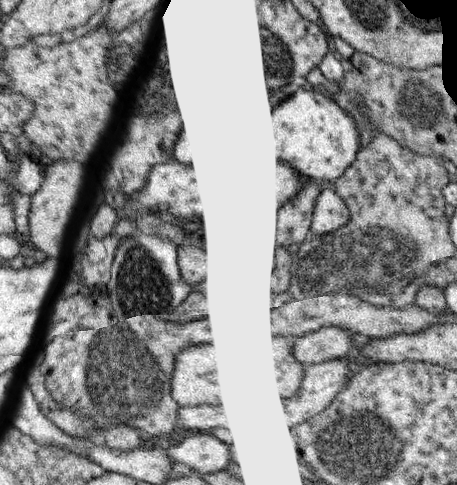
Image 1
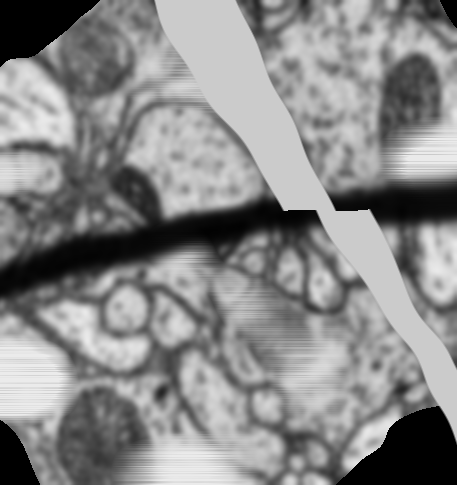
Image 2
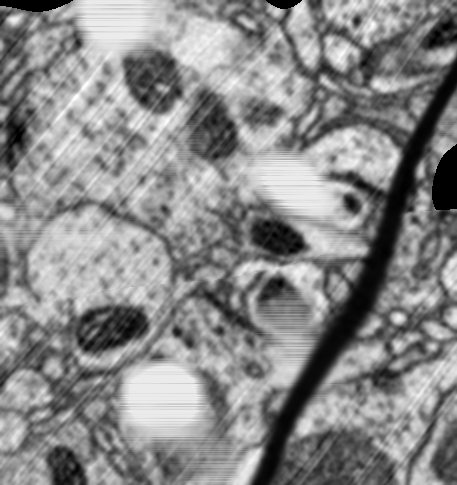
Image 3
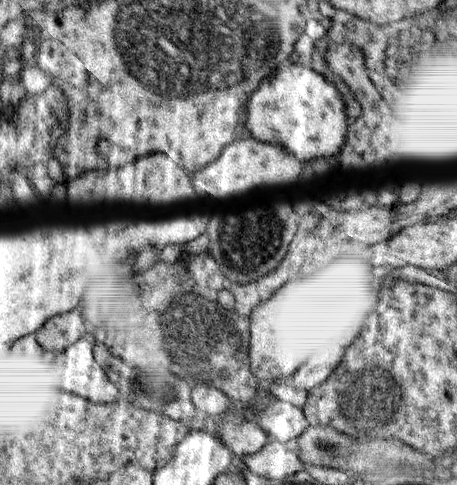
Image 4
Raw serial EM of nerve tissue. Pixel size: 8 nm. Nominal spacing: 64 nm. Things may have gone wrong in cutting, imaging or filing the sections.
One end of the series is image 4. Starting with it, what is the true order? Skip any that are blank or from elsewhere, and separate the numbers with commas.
4, 1, 2, 3

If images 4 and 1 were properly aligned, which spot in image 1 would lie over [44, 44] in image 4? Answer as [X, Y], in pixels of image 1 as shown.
[12, 51]

